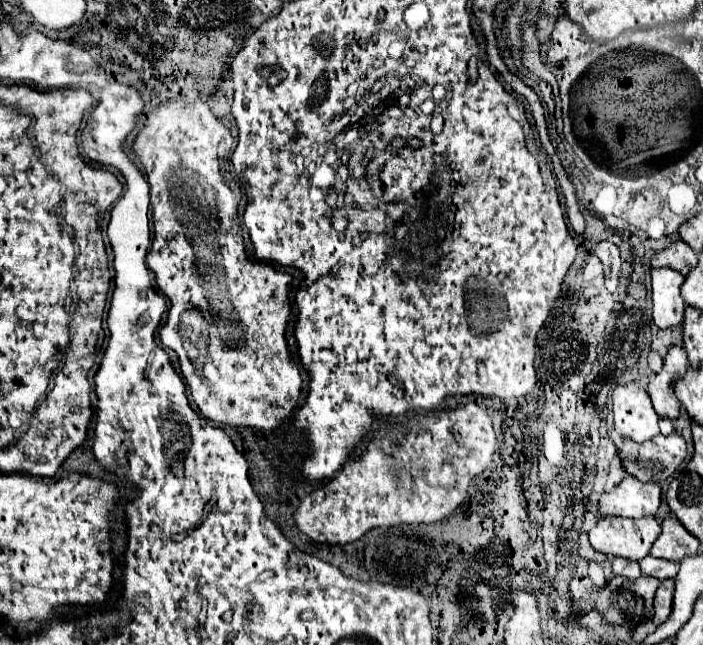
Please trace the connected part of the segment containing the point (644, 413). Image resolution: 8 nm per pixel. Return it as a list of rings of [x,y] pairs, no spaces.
[[[638,381],[618,383],[612,391],[614,427],[620,435],[628,435],[642,443],[660,433],[658,415],[652,407],[650,395]]]

